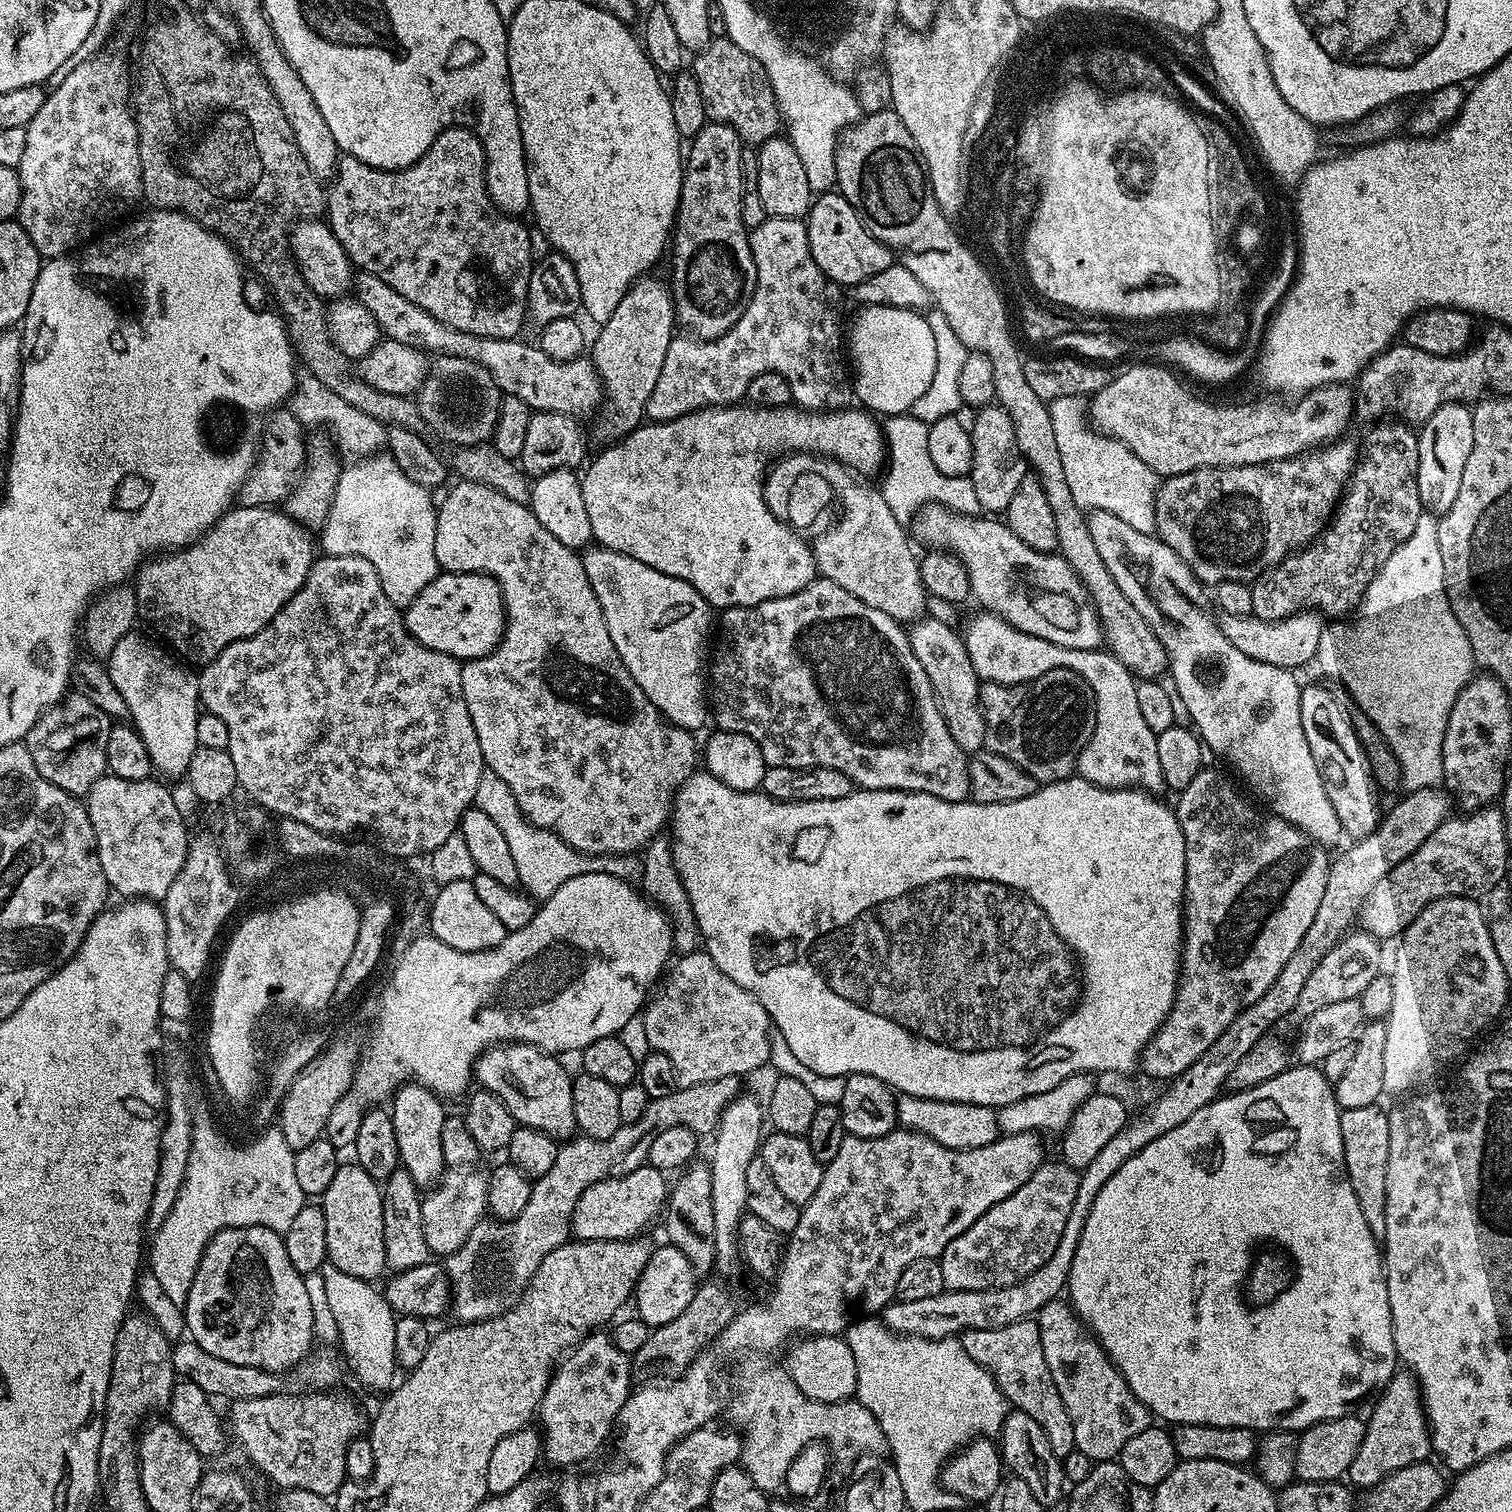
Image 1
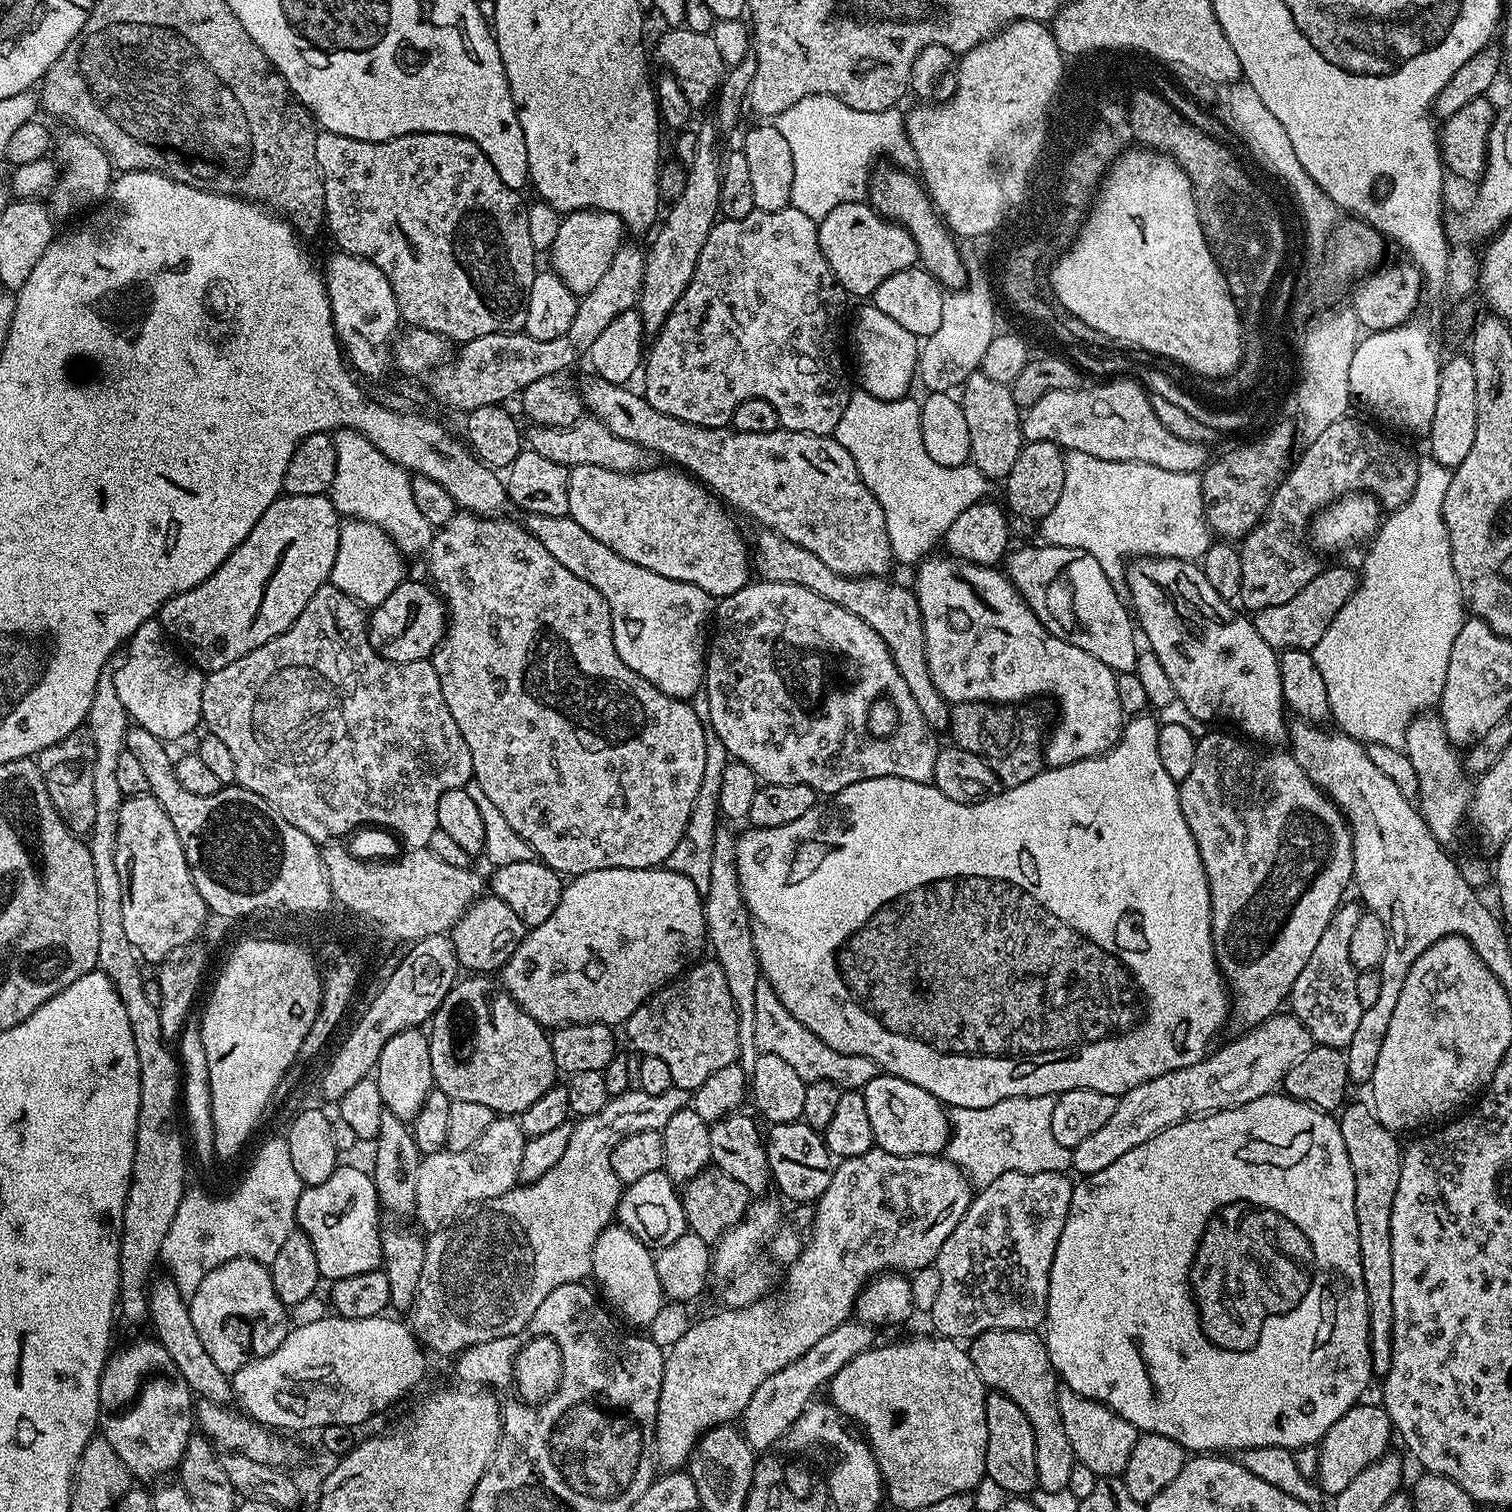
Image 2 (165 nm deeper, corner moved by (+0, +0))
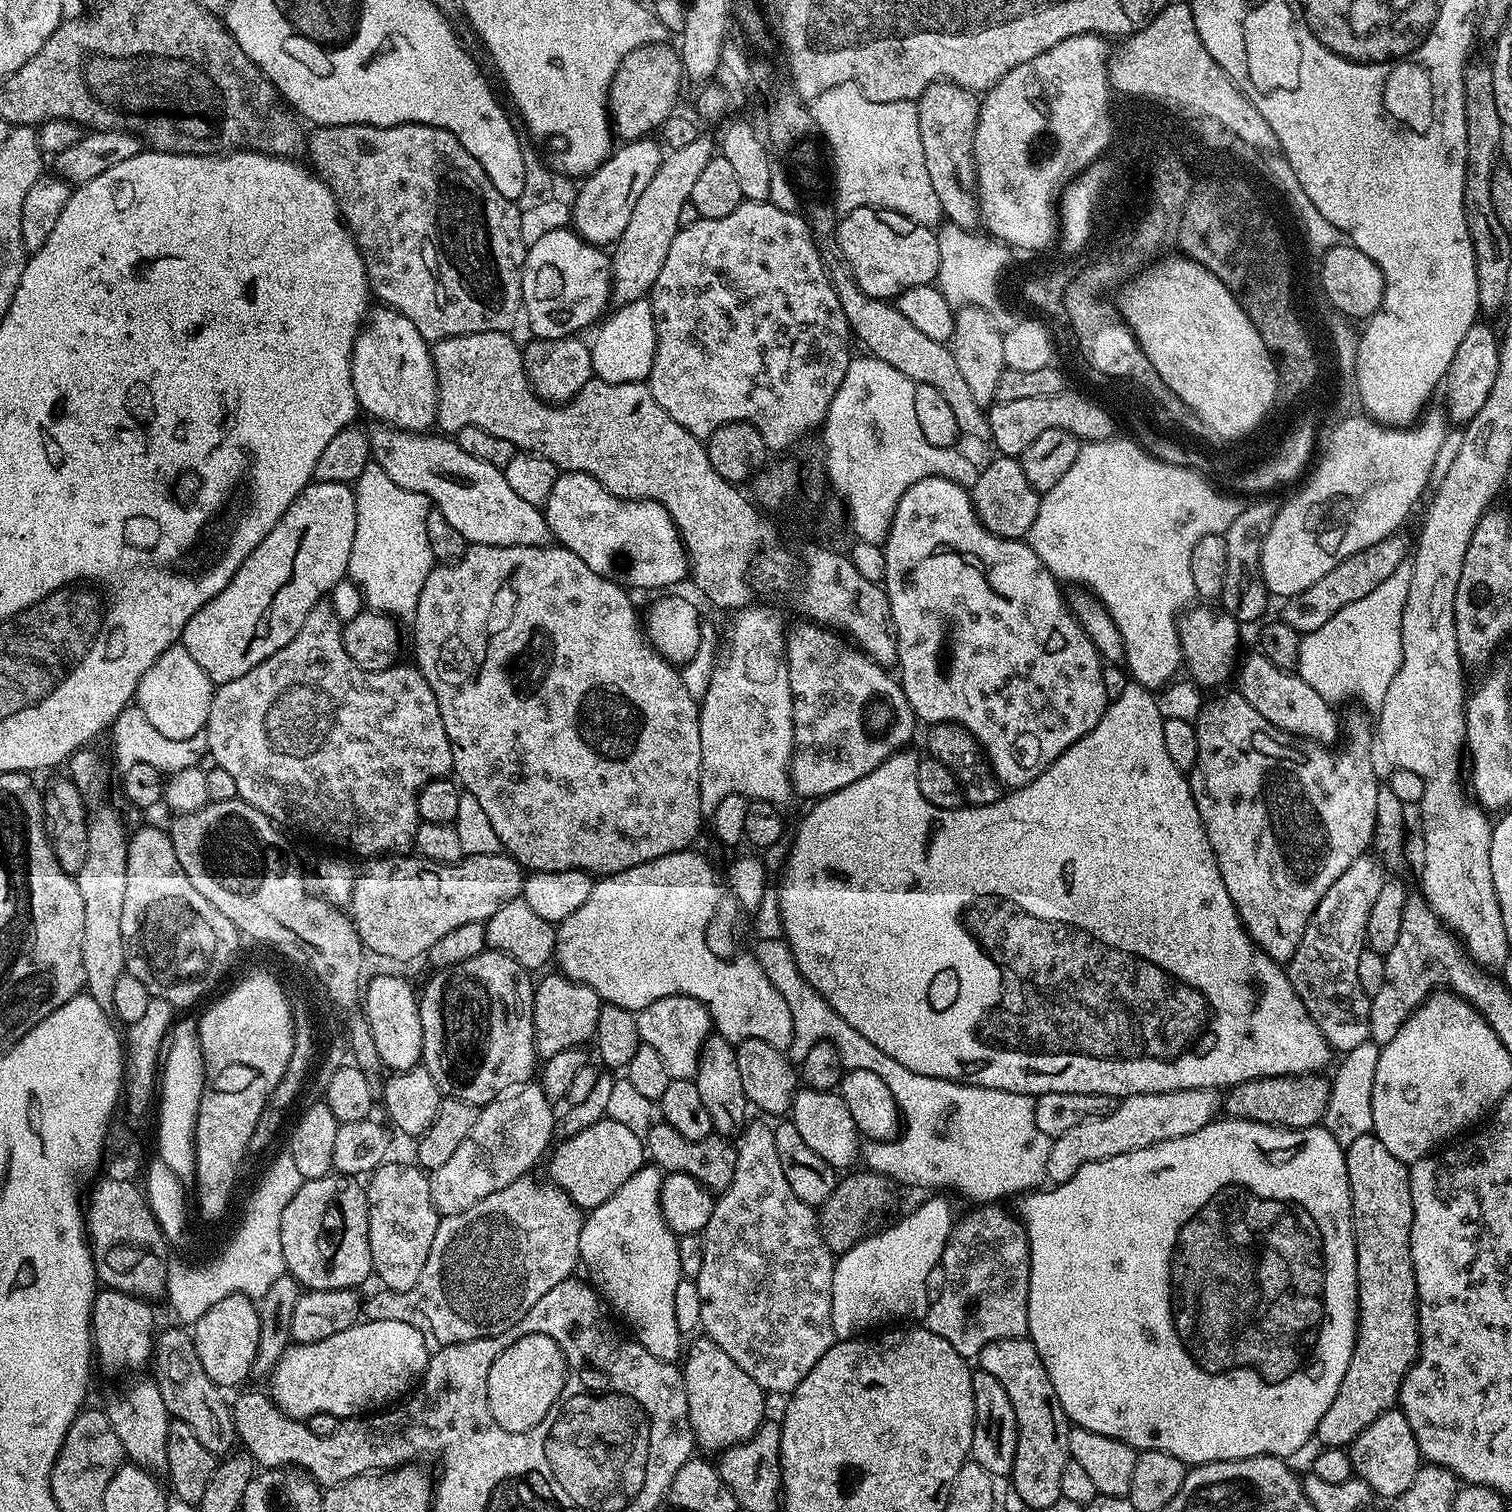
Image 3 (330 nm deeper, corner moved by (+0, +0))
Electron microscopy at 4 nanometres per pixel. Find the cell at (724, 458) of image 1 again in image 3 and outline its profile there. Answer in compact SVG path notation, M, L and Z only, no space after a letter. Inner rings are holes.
M564 472L557 475L554 482L554 490L550 490L550 498L547 504L542 508L546 522L550 526L555 543L562 548L569 548L574 554L578 554L578 558L582 558L582 562L586 562L586 566L590 566L590 570L594 570L594 574L602 574L608 580L613 580L615 584L623 586L625 589L632 588L664 588L660 590L668 590L671 584L680 584L683 580L687 581L690 576L688 567L688 551L684 549L684 542L680 538L680 532L676 529L674 518L670 516L666 510L666 506L662 506L653 500L627 500L621 496L610 494L610 490L606 490L601 486L593 476L587 476L585 472Z

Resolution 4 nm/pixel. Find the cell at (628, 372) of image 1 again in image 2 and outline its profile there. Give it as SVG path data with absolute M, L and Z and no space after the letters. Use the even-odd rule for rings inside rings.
M709 122L695 129L697 149L694 162L684 172L684 189L676 196L668 217L655 229L656 237L652 246L648 246L644 257L644 277L638 301L640 318L644 322L645 333L655 334L666 322L674 302L682 296L698 262L698 254L702 254L702 246L706 244L706 234L710 234L712 225L720 216L720 170L721 159L712 147L716 144L715 123Z

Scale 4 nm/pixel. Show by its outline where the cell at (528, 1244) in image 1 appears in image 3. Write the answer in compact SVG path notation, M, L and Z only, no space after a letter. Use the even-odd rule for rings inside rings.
M531 1175L524 1176L520 1180L510 1182L510 1186L502 1186L502 1190L494 1190L494 1194L486 1194L486 1198L482 1198L482 1202L474 1202L474 1206L470 1206L470 1210L462 1210L462 1214L450 1214L443 1217L438 1231L434 1233L434 1242L430 1245L426 1266L422 1266L422 1274L418 1274L418 1282L414 1282L414 1286L405 1292L379 1290L380 1292L374 1293L369 1300L367 1297L362 1304L363 1315L370 1320L406 1322L410 1326L414 1326L414 1330L418 1330L422 1334L429 1350L445 1348L458 1342L470 1342L487 1336L497 1336L510 1330L510 1326L517 1324L528 1313L530 1306L534 1306L534 1302L538 1302L538 1298L543 1298L548 1291L554 1290L554 1286L558 1286L558 1282L569 1279L575 1273L572 1271L580 1264L580 1235L585 1213L555 1184L551 1182L539 1184L538 1181L532 1179Z

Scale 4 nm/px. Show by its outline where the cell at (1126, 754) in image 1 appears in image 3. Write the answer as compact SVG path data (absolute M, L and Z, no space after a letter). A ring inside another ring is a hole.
M931 476L922 482L914 482L898 502L894 518L889 528L888 540L882 545L885 556L885 578L882 587L890 602L892 626L896 634L896 658L898 661L898 679L904 688L906 698L912 707L917 721L925 725L961 724L974 738L980 741L983 755L990 765L996 779L1005 789L1015 790L1026 786L1038 774L1042 774L1074 742L1098 726L1102 714L1108 709L1109 699L1102 686L1104 664L1095 643L1087 636L1075 616L1070 611L1069 601L1060 593L1061 581L1044 565L1042 558L1024 540L1007 540L996 536L976 516L975 506L969 489L961 484L950 482L946 478Z

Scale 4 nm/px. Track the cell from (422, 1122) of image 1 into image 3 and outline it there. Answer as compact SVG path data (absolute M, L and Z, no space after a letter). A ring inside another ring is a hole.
M376 976L369 984L367 981L363 989L362 1011L374 1034L374 1043L378 1045L378 1058L389 1073L405 1072L421 1063L424 1051L422 1050L422 1018L417 989L412 989L400 976Z

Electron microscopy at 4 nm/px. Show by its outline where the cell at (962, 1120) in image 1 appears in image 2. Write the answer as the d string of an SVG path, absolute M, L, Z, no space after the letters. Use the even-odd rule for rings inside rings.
M881 1074L870 1078L862 1089L866 1098L866 1110L870 1117L870 1128L874 1130L875 1147L886 1150L890 1154L903 1156L939 1156L948 1147L948 1138L952 1135L952 1122L949 1109L930 1090L922 1090L922 1086L914 1086L914 1082L906 1082L906 1078L898 1078Z

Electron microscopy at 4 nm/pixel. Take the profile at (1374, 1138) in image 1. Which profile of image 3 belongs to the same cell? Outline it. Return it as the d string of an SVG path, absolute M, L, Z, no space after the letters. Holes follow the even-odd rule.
M1375 1134L1354 1138L1354 1142L1350 1142L1344 1148L1344 1157L1346 1158L1346 1170L1350 1182L1350 1194L1352 1195L1352 1233L1356 1239L1358 1323L1356 1325L1356 1345L1354 1346L1354 1354L1350 1354L1350 1366L1346 1366L1346 1378L1342 1378L1342 1386L1338 1386L1338 1394L1334 1394L1334 1402L1330 1402L1330 1410L1326 1410L1326 1414L1322 1414L1322 1422L1318 1422L1316 1427L1315 1443L1318 1442L1317 1445L1326 1448L1344 1448L1351 1445L1352 1440L1358 1438L1358 1434L1362 1434L1362 1430L1366 1430L1366 1426L1370 1426L1370 1422L1374 1422L1374 1418L1378 1418L1384 1412L1391 1410L1400 1399L1400 1387L1406 1378L1406 1374L1420 1354L1420 1323L1416 1313L1416 1279L1414 1278L1414 1262L1410 1254L1410 1230L1412 1229L1414 1210L1410 1198L1409 1165L1403 1164L1398 1158L1394 1158L1394 1154L1390 1154L1390 1150L1386 1150L1386 1146L1382 1146L1382 1142Z

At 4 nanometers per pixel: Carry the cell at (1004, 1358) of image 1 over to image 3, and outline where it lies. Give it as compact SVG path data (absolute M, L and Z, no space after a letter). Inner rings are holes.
M1002 1338L982 1346L978 1357L979 1371L994 1374L998 1382L1002 1382L1006 1395L1010 1398L1010 1406L1014 1406L1014 1418L1018 1422L1018 1450L1014 1450L1014 1466L1010 1477L1010 1486L1018 1492L1019 1497L1028 1510L1041 1510L1052 1506L1061 1498L1062 1469L1070 1459L1068 1455L1068 1429L1070 1421L1062 1410L1062 1402L1058 1402L1058 1394L1054 1394L1054 1386L1050 1382L1050 1374L1046 1374L1046 1366L1042 1366L1042 1358L1036 1347L1028 1338Z

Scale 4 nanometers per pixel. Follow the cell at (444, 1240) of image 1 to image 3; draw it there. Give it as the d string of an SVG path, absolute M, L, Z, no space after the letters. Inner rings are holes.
M538 1082L510 1086L483 1105L478 1122L474 1122L470 1134L466 1134L462 1146L428 1176L430 1198L441 1217L462 1214L462 1210L470 1210L474 1202L482 1202L486 1194L494 1194L494 1190L502 1190L502 1186L510 1186L510 1182L529 1175L540 1155L542 1160L553 1143L557 1113L552 1112L552 1108L553 1101Z

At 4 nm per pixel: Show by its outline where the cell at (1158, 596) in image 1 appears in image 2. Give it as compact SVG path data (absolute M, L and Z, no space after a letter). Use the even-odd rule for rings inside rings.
M1165 556L1133 559L1126 568L1126 588L1132 591L1130 608L1139 631L1142 636L1144 631L1145 638L1152 643L1149 644L1150 651L1158 656L1166 670L1176 691L1176 698L1186 704L1195 718L1205 722L1229 720L1241 728L1239 731L1245 737L1264 746L1279 745L1276 743L1287 737L1289 721L1284 720L1286 705L1277 649L1270 647L1260 637L1251 619L1243 611L1235 612L1233 605L1223 600L1218 590L1206 582L1206 574L1199 563Z

